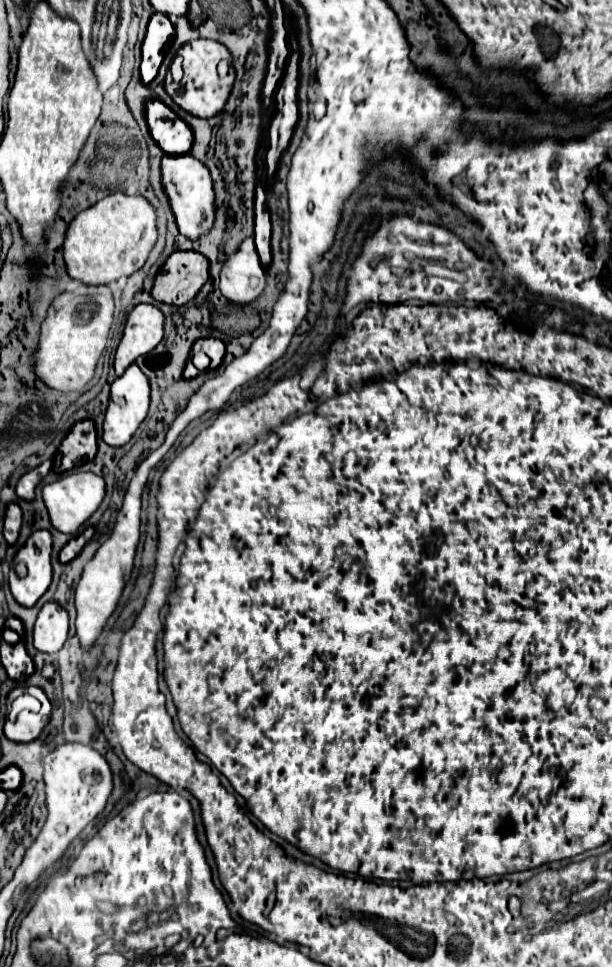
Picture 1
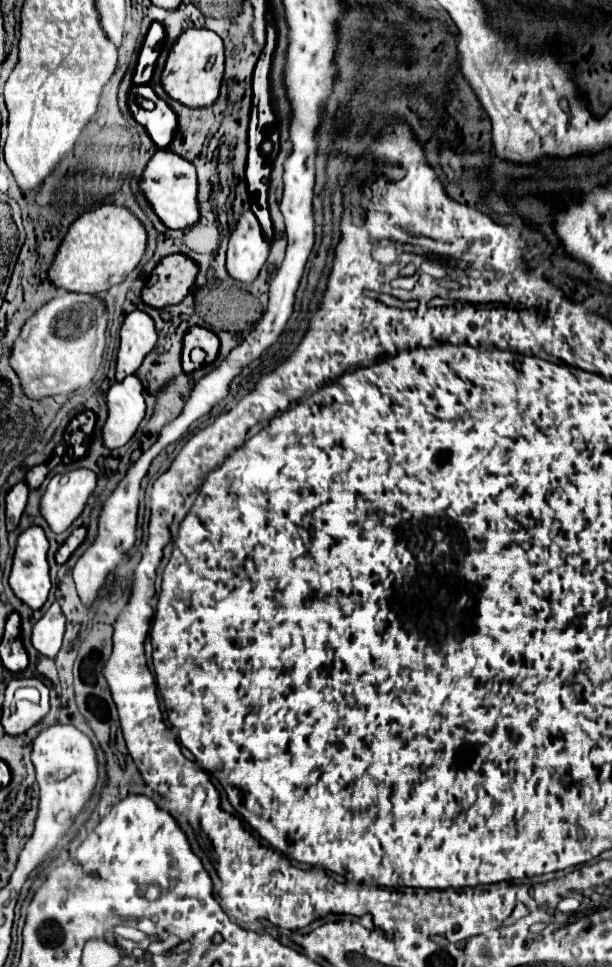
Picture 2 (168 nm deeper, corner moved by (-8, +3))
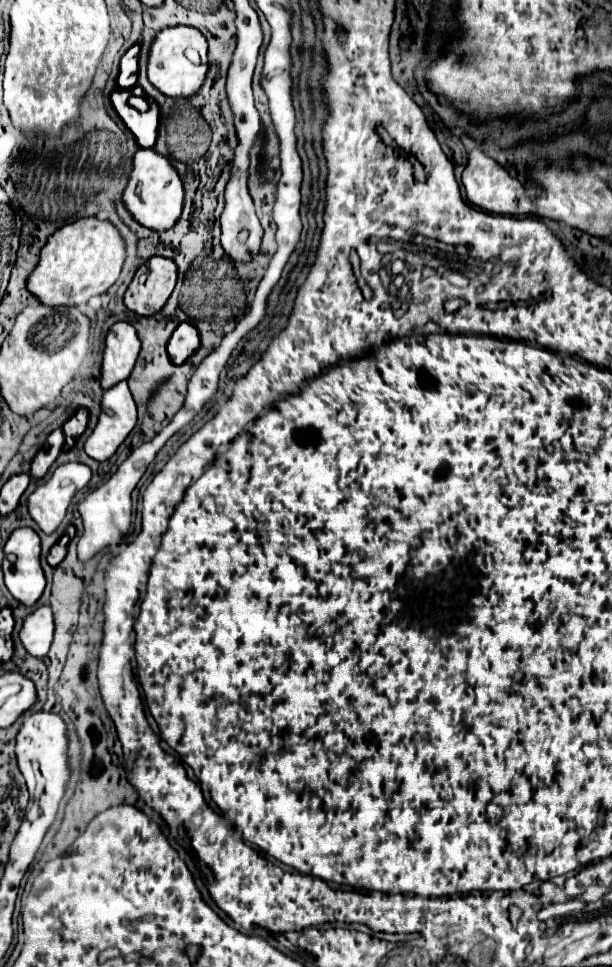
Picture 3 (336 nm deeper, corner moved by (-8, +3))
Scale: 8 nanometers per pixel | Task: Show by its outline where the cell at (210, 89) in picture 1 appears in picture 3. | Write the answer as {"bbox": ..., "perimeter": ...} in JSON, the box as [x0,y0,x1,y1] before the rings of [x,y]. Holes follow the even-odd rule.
{"bbox":[148,25,208,97],"perimeter":[[[186,25],[166,27],[156,33],[148,53],[148,81],[170,97],[190,97],[194,95],[208,73],[208,43],[204,35]]]}

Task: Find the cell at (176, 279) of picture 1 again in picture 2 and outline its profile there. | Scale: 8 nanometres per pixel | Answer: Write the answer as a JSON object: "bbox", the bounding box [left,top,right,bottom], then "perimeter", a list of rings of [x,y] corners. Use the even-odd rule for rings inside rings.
{"bbox":[142,253,198,309],"perimeter":[[[184,253],[164,257],[152,271],[154,281],[142,289],[144,303],[162,309],[180,303],[196,283],[198,263]]]}

